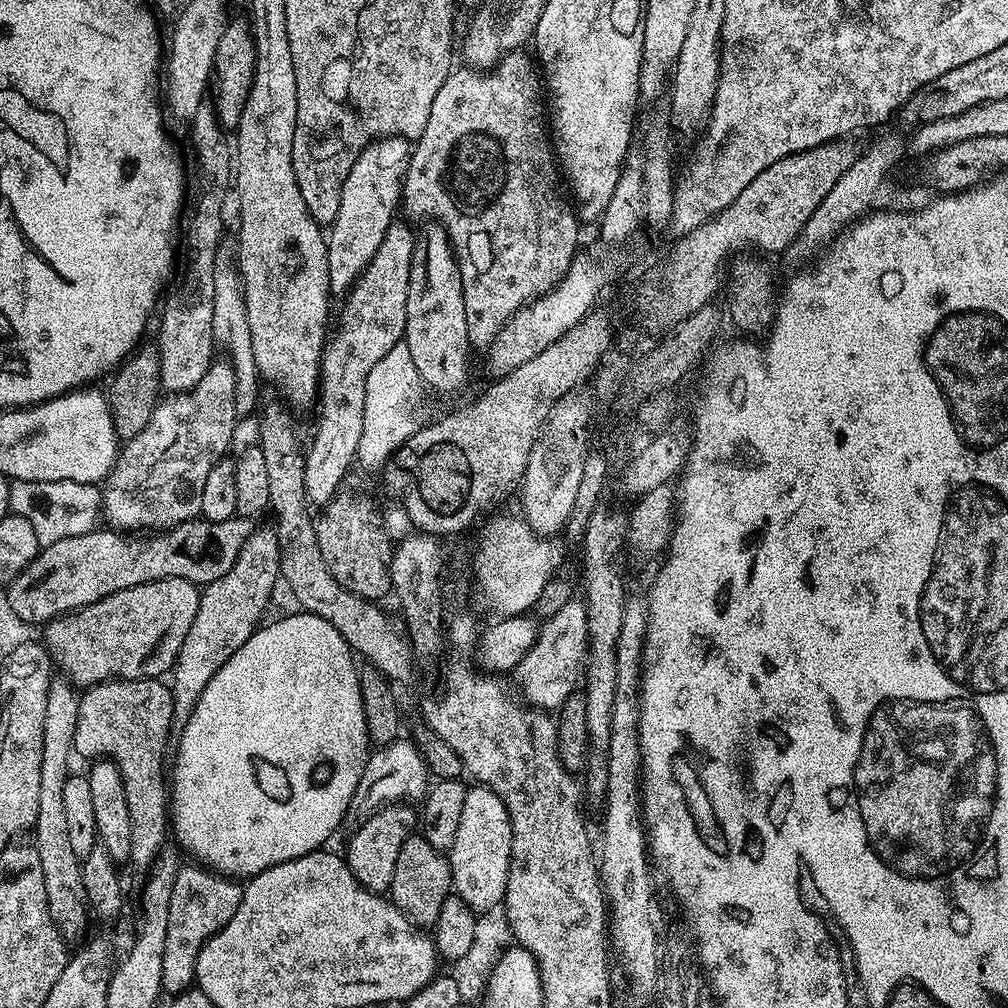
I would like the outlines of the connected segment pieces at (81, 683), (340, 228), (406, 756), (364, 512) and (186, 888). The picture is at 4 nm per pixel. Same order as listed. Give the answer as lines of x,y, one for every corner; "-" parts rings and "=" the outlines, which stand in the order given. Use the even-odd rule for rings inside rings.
166,578
158,582
146,582
142,586
130,586
126,590
118,590
98,602
85,608
75,609
65,615
49,620
43,629
43,643
46,651
61,673
73,684
87,690
93,684
102,684
113,680
151,680
171,673
182,650
182,642
186,642
186,634
190,634
190,626
194,622
194,614
198,614
201,589
197,585
186,582
186,578
=
385,136
366,145
354,162
342,186
338,214
326,236
326,262
330,266
330,293
333,297
343,297
366,266
370,266
370,258
378,254
378,246
382,246
382,238
386,238
386,230
394,223
395,216
392,215
398,212
402,200
409,155
410,144
403,136
=
401,738
393,744
377,747
369,755
366,766
362,770
362,778
358,778
358,790
354,790
354,798
350,798
350,806
344,815
343,827
355,830
366,823
377,810
387,808
389,804
401,802
420,802
428,795
430,773
423,753
411,739
=
341,490
336,493
329,504
324,505
319,513
320,520
315,521
318,550
322,550
322,558
326,558
326,566
330,570
330,574
334,574
334,578
343,588
367,600
380,602
383,601
384,595
389,595
392,592
392,549
394,542
405,540
414,532
410,514
406,514
406,510
402,507
392,507
385,510
383,520
379,510
362,493
=
196,862
180,867
174,878
174,894
170,894
170,910
166,917
166,946
162,949
162,989
165,993
185,992
193,987
196,963
202,946
234,918
242,906
244,884
239,879
221,876

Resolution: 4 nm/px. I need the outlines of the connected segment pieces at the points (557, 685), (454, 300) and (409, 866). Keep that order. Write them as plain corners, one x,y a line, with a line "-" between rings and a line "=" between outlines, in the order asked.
573,598
562,606
562,610
553,617
545,619
539,625
536,641
531,650
528,651
518,662
514,669
514,677
516,676
515,687
520,687
519,695
531,707
541,710
556,710
560,705
566,702
566,698
573,695
577,691
578,685
581,683
584,666
588,658
588,609
585,601
580,598
=
429,223
418,248
424,252
424,268
413,267
406,298
406,330
403,343
414,358
421,381
448,396
460,392
468,380
468,327
462,278
448,232
441,224
=
423,834
408,836
406,842
402,842
402,850
398,850
398,862
394,862
394,878
390,889
392,903
402,910
402,914
406,914
411,924
428,930
435,925
442,902
452,891
452,867
448,864
447,855
434,850

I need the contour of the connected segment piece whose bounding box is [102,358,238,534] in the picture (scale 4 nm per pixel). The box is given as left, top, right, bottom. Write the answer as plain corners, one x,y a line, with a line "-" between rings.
216,358
202,380
188,392
165,395
154,414
150,414
146,430
119,449
116,465
102,484
103,519
108,519
113,529
128,534
173,528
176,524
197,519
202,506
202,486
212,467
229,455
228,447
236,432
236,420
236,375
227,359

